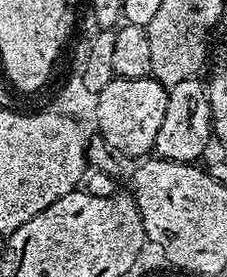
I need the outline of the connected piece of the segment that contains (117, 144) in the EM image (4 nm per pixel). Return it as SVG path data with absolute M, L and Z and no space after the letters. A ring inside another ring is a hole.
M151 76L146 78L113 78L108 85L95 97L96 100L96 128L99 139L103 140L113 153L125 152L128 156L144 158L155 149L156 135L162 126L162 117L166 115L168 89Z

